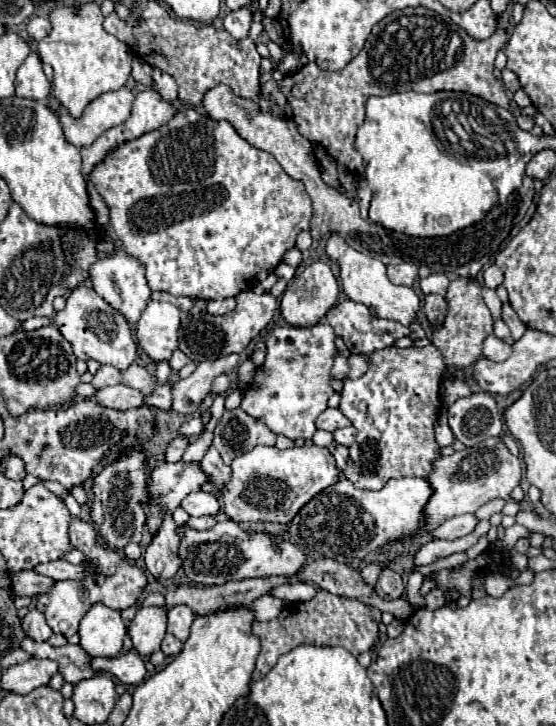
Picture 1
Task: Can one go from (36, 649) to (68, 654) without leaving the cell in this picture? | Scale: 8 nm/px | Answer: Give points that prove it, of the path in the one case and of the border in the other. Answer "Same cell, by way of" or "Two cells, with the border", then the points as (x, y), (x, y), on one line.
Same cell, by way of (52, 653)

